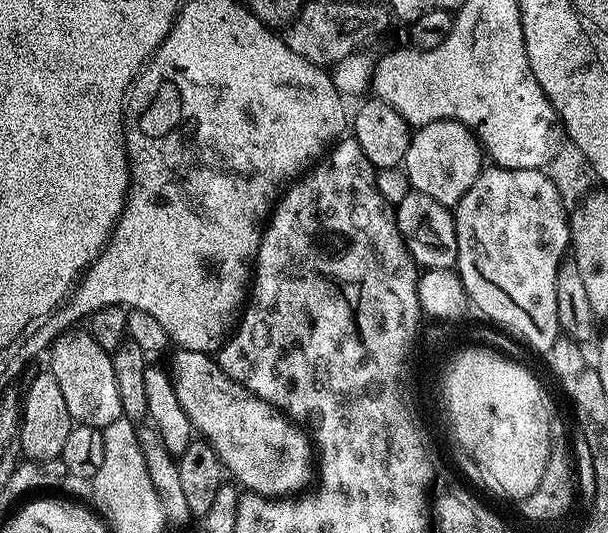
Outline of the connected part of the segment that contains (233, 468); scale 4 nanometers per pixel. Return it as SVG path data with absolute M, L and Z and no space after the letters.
M182 348L174 352L169 375L175 400L191 423L192 431L215 450L224 471L253 494L287 496L298 491L295 489L307 474L309 440L304 431L292 425L268 402L262 402L227 378L210 353Z

